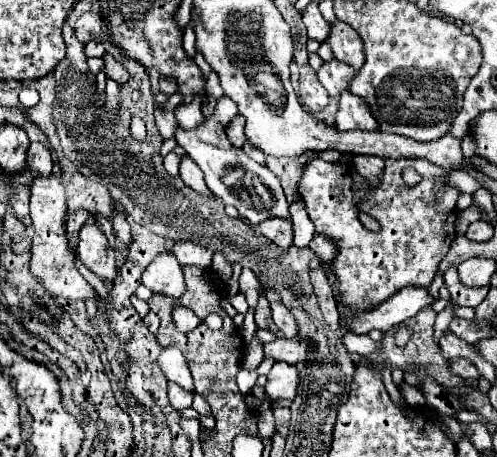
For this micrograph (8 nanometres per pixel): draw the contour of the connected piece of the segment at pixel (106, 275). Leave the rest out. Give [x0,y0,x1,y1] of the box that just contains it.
[76,221,118,283]

